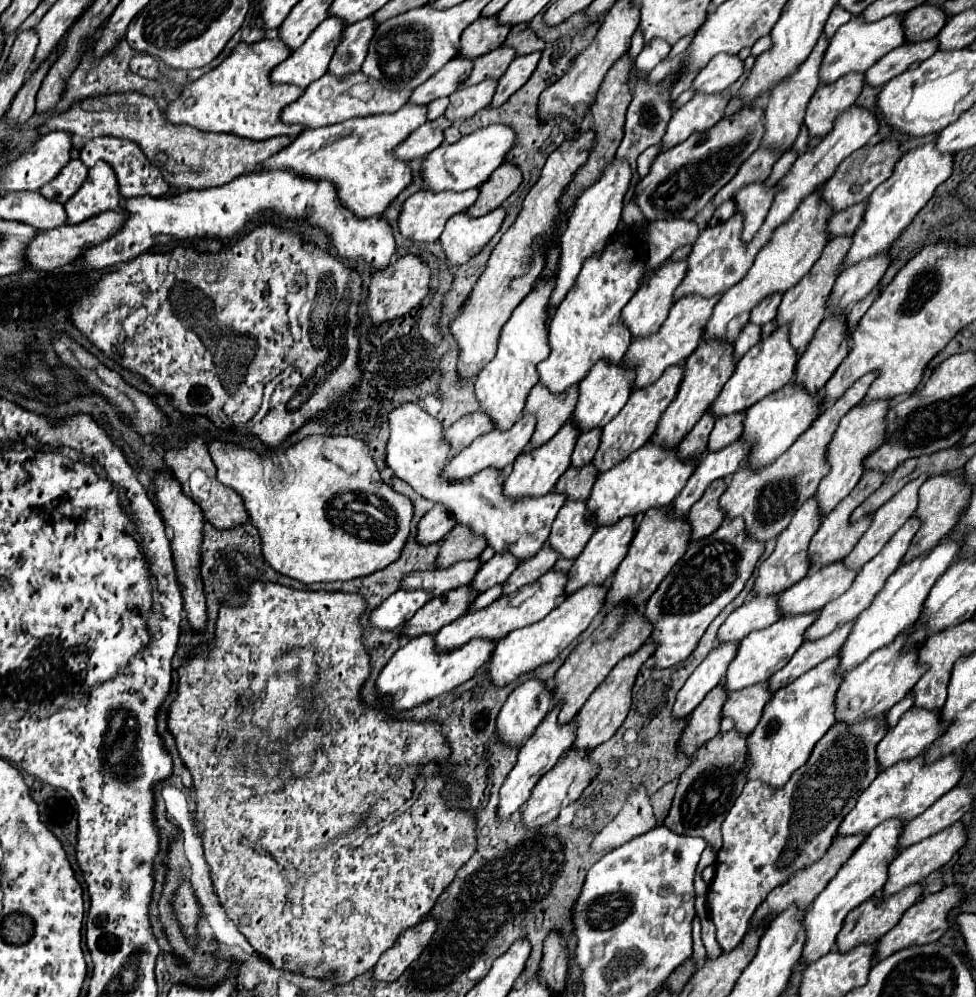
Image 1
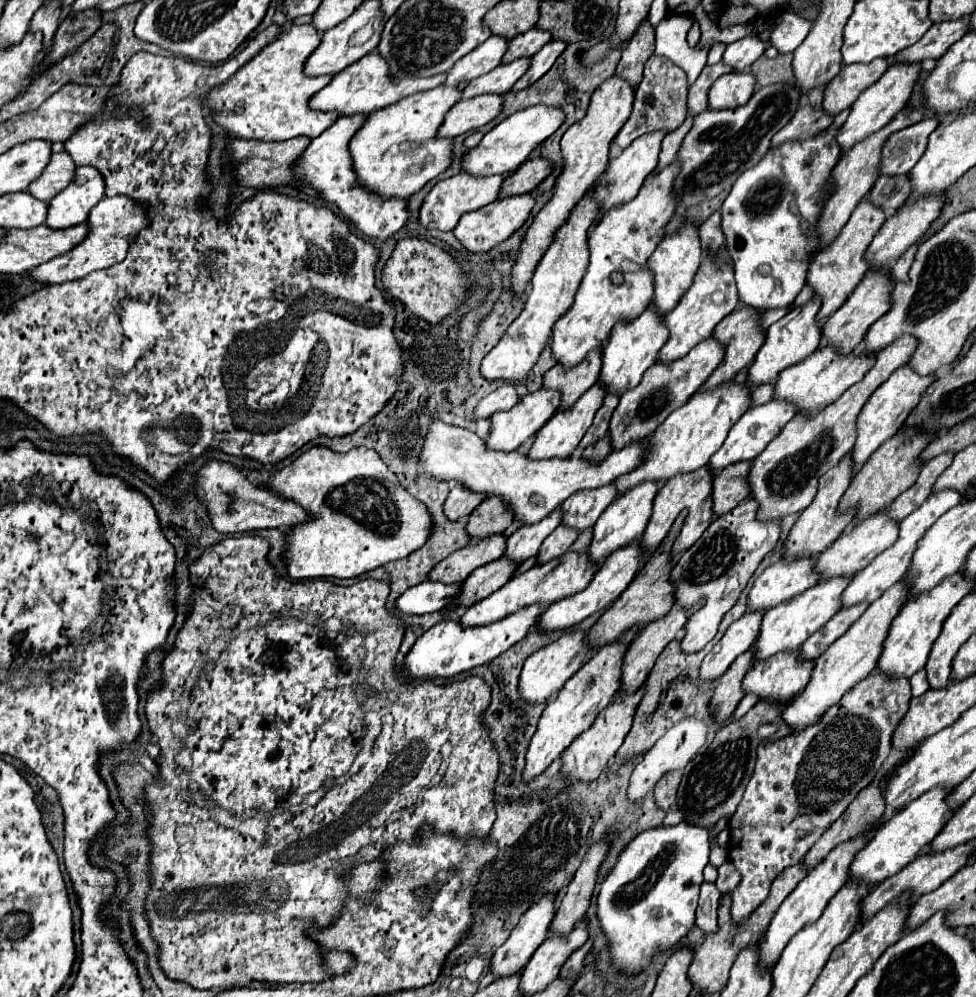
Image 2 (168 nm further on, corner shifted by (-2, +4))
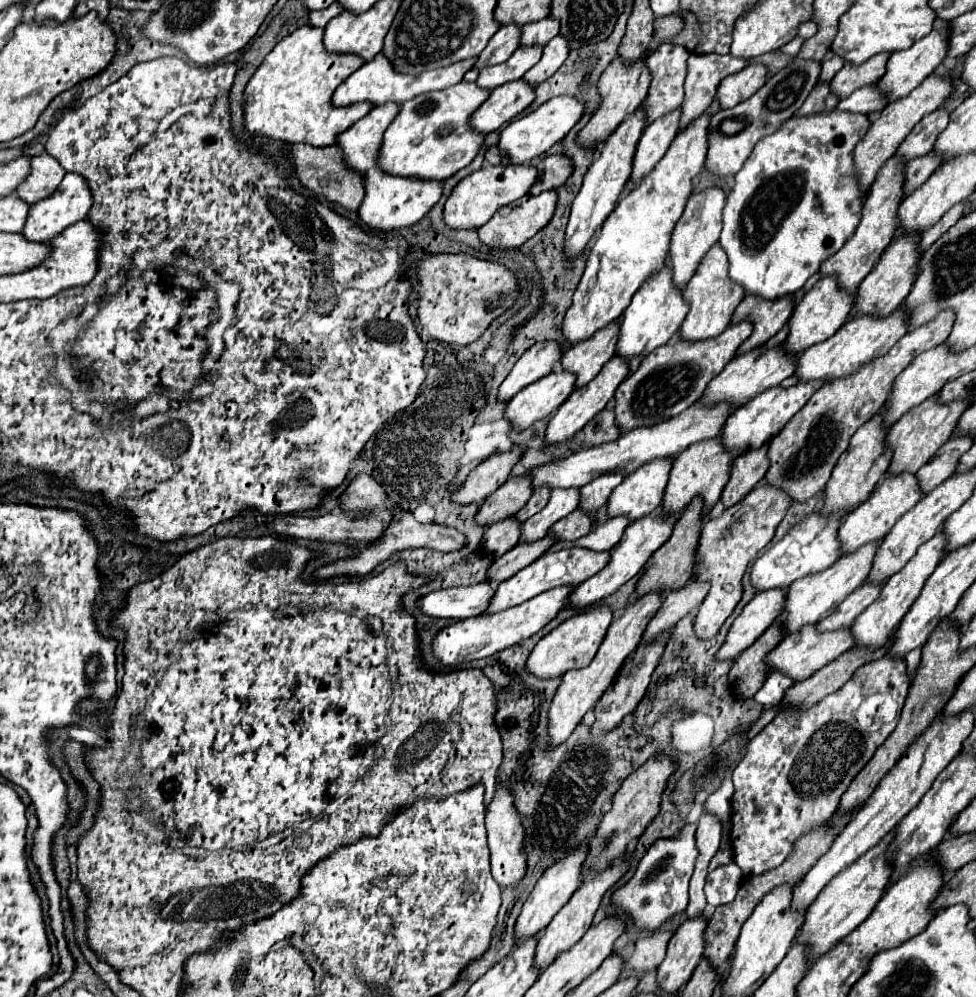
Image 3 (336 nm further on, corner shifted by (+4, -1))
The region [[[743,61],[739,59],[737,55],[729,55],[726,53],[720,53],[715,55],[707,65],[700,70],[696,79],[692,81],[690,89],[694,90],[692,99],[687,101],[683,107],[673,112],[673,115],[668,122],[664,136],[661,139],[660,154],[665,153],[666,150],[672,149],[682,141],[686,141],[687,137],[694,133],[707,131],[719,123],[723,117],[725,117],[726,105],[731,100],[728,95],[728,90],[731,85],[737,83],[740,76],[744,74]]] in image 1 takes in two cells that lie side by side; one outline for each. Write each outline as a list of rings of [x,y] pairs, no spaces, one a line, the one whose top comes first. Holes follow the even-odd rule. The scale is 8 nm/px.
[[[720,53],[700,70],[690,89],[694,94],[726,93],[744,72],[743,61],[737,55]]]
[[[728,93],[694,94],[683,107],[673,112],[661,139],[660,154],[686,141],[692,134],[714,127],[725,117],[724,109],[730,100]]]

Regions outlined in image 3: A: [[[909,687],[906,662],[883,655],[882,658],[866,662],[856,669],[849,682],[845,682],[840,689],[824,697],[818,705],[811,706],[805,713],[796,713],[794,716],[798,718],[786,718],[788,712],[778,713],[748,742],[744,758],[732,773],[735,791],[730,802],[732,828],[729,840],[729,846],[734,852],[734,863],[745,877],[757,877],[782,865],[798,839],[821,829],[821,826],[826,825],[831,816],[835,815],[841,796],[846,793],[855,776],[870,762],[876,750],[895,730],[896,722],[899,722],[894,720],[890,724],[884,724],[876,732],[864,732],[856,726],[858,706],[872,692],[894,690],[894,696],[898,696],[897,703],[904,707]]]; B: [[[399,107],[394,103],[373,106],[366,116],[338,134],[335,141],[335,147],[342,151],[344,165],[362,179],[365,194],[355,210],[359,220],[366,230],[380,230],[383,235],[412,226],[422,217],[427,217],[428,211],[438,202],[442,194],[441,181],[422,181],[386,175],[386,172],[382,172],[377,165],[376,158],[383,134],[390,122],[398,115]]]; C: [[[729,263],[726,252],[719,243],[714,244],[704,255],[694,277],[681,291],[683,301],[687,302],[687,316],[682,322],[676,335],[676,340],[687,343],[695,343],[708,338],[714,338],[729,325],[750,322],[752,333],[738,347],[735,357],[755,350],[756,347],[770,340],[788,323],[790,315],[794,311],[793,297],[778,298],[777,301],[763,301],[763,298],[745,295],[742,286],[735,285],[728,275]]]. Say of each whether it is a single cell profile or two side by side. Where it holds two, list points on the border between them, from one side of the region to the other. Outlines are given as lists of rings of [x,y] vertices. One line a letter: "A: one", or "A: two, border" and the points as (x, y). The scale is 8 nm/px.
A: one
B: one
C: two, border (745, 295), (733, 310), (730, 324)

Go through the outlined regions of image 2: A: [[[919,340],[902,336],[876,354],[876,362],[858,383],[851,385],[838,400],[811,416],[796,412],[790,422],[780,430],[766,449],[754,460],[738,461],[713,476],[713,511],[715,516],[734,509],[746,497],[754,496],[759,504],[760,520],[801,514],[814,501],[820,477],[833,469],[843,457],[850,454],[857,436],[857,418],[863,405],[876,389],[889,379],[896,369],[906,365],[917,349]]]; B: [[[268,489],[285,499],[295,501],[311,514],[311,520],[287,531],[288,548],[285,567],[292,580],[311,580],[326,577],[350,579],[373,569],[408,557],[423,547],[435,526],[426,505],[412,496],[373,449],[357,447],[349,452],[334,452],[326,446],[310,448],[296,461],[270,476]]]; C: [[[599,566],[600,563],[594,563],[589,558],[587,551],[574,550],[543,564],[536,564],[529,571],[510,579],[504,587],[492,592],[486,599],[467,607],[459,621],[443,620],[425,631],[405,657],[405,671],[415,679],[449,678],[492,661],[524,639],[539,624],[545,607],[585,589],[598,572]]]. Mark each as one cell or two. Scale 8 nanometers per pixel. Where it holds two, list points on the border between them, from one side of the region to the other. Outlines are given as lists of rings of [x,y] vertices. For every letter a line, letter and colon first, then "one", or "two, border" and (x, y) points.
A: two, border (753, 460), (747, 475), (751, 495)
B: one
C: two, border (544, 607), (537, 603), (529, 604), (488, 624), (463, 625), (458, 622)

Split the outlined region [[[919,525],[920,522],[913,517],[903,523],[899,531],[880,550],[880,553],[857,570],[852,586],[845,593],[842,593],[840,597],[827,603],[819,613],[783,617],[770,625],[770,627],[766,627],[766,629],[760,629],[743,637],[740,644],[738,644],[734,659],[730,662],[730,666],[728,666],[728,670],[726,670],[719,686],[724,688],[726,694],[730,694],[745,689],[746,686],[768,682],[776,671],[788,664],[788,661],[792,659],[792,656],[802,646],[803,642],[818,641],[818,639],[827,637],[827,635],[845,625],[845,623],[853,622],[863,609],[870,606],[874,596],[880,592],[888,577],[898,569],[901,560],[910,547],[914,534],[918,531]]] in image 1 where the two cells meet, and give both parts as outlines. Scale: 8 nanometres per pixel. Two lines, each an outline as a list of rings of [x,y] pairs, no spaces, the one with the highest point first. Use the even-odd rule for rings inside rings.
[[[910,517],[906,523],[900,526],[899,531],[891,537],[890,541],[886,543],[886,546],[880,550],[880,553],[857,570],[856,578],[854,582],[852,582],[852,586],[847,589],[845,593],[842,593],[840,597],[827,603],[827,605],[817,613],[814,623],[808,626],[808,630],[804,633],[804,642],[818,641],[818,639],[822,639],[822,637],[827,637],[827,635],[830,635],[830,633],[836,631],[836,629],[839,629],[839,627],[842,627],[845,623],[853,622],[863,609],[867,609],[870,606],[874,596],[880,592],[888,577],[898,569],[901,560],[910,547],[914,534],[918,531],[919,525],[920,522],[918,522],[917,519]]]
[[[807,613],[803,616],[783,617],[766,629],[747,634],[738,644],[734,659],[719,686],[724,688],[726,694],[730,694],[745,689],[746,686],[768,682],[776,671],[788,664],[796,650],[802,646],[804,633],[814,623],[816,616],[817,614]]]

